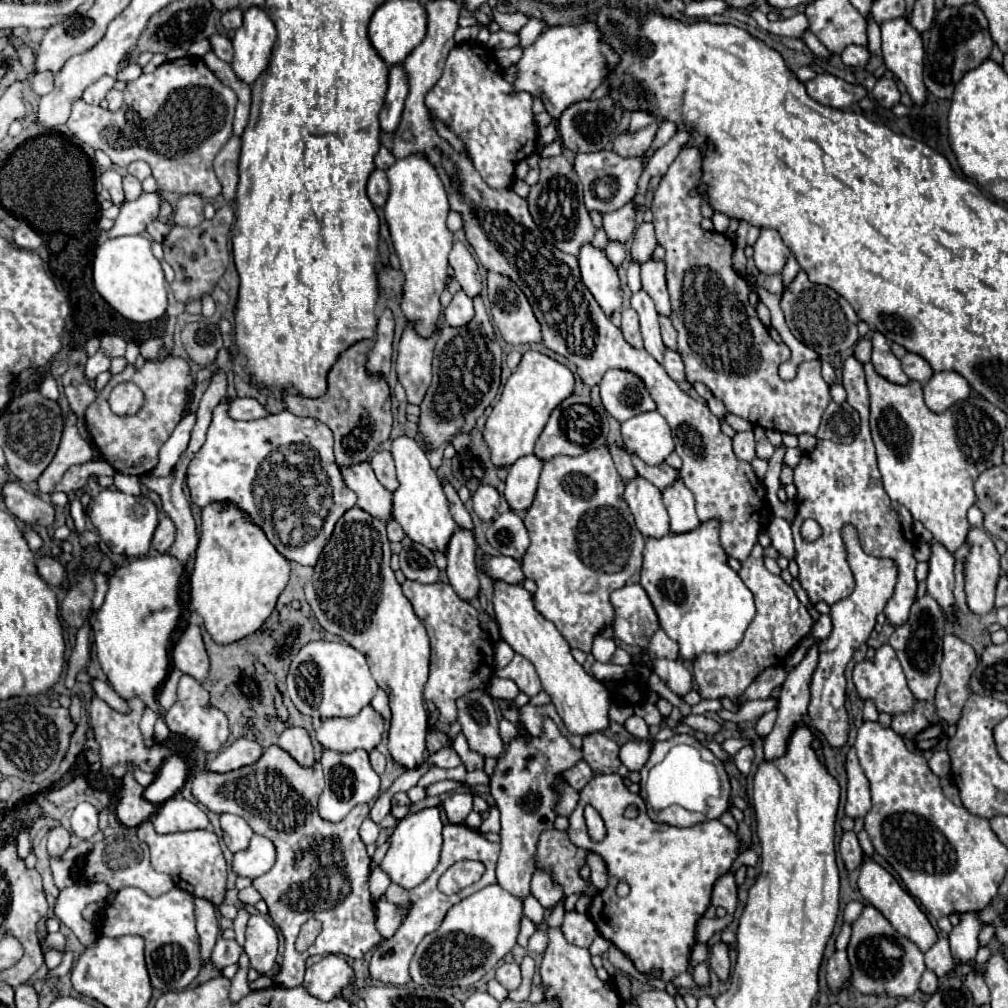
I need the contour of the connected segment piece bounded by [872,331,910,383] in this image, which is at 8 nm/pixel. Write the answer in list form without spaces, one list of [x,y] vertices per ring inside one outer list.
[[[880,331],[872,333],[872,363],[874,363],[876,371],[892,383],[908,383],[910,381],[900,367],[900,359],[892,353],[890,341]]]

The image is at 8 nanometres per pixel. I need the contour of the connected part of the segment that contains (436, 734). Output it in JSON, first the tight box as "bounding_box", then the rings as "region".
{"bounding_box":[426,729,452,753],"region":[[[438,729],[426,735],[426,747],[428,747],[430,753],[434,753],[434,751],[438,751],[442,745],[450,745],[450,743],[452,743],[450,737],[444,735],[444,733],[440,733]]]}

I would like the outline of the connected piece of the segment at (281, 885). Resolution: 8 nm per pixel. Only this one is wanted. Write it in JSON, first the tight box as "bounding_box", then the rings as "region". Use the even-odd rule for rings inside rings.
{"bounding_box":[192,745,384,987],"region":[[[270,745],[256,763],[230,773],[204,771],[198,777],[194,775],[192,785],[194,797],[210,811],[246,817],[256,833],[262,833],[276,845],[278,857],[274,867],[254,879],[254,887],[264,897],[268,913],[286,941],[282,971],[276,977],[276,983],[284,987],[302,983],[304,963],[310,955],[340,953],[346,957],[362,957],[384,939],[376,929],[376,907],[368,889],[370,857],[358,835],[370,807],[366,803],[356,805],[344,821],[326,821],[318,815],[318,799],[324,789],[322,783],[324,773],[318,761],[312,767],[302,767],[282,747]],[[314,875],[320,875],[318,885],[310,885]],[[308,919],[322,921],[322,931],[306,953],[298,953],[294,941]]]}

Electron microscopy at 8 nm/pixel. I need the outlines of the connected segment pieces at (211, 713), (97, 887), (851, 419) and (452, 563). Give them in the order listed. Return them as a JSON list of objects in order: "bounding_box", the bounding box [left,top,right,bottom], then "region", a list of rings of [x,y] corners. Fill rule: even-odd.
[{"bounding_box":[166,675,230,753],"region":[[[182,675],[180,683],[178,683],[178,701],[166,713],[166,725],[172,733],[186,735],[186,737],[194,739],[204,751],[210,751],[210,753],[216,753],[226,743],[226,739],[230,735],[228,717],[220,709],[210,705],[208,691],[202,687],[202,683],[198,683],[190,675]]]},{"bounding_box":[54,881,116,947],"region":[[[78,881],[72,887],[66,887],[66,889],[60,891],[54,913],[88,947],[88,945],[92,945],[96,941],[97,934],[94,926],[88,926],[88,922],[81,922],[80,913],[82,913],[82,909],[88,903],[110,905],[114,901],[114,897],[116,897],[116,891],[112,891],[106,883]]]},{"bounding_box":[818,403,860,443],"region":[[[830,403],[824,411],[818,439],[830,439],[834,443],[850,443],[860,433],[858,411],[848,403]]]},{"bounding_box":[446,527,478,601],"region":[[[458,527],[446,547],[448,557],[448,579],[454,591],[470,601],[478,595],[478,575],[476,575],[476,539],[470,529]]]}]

